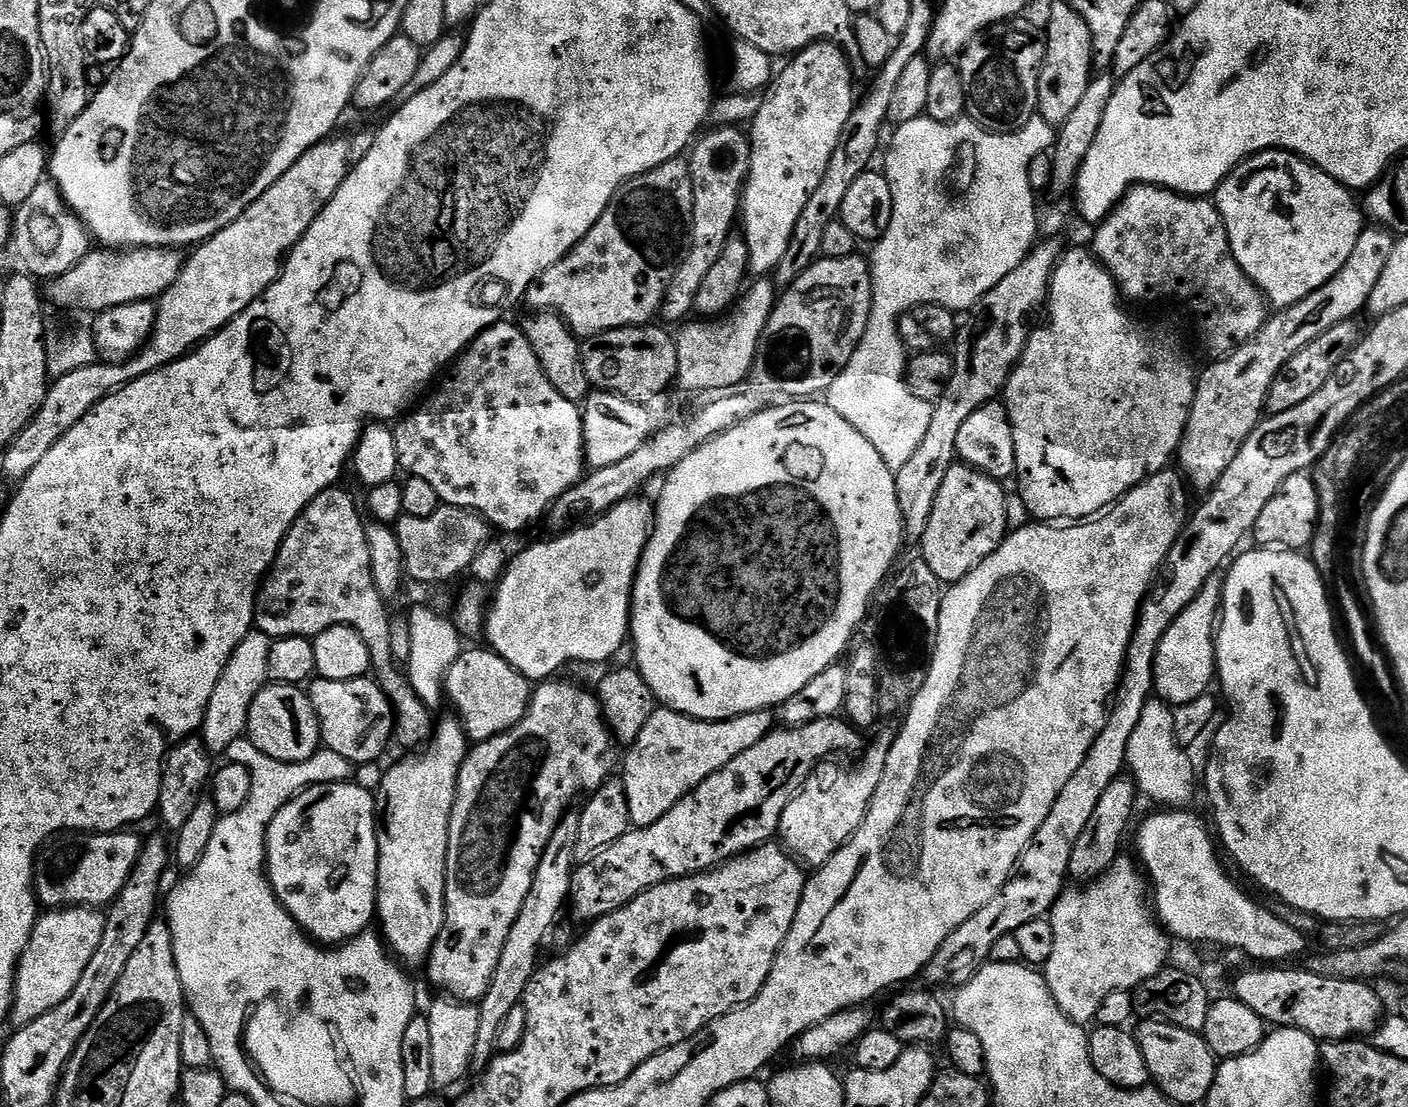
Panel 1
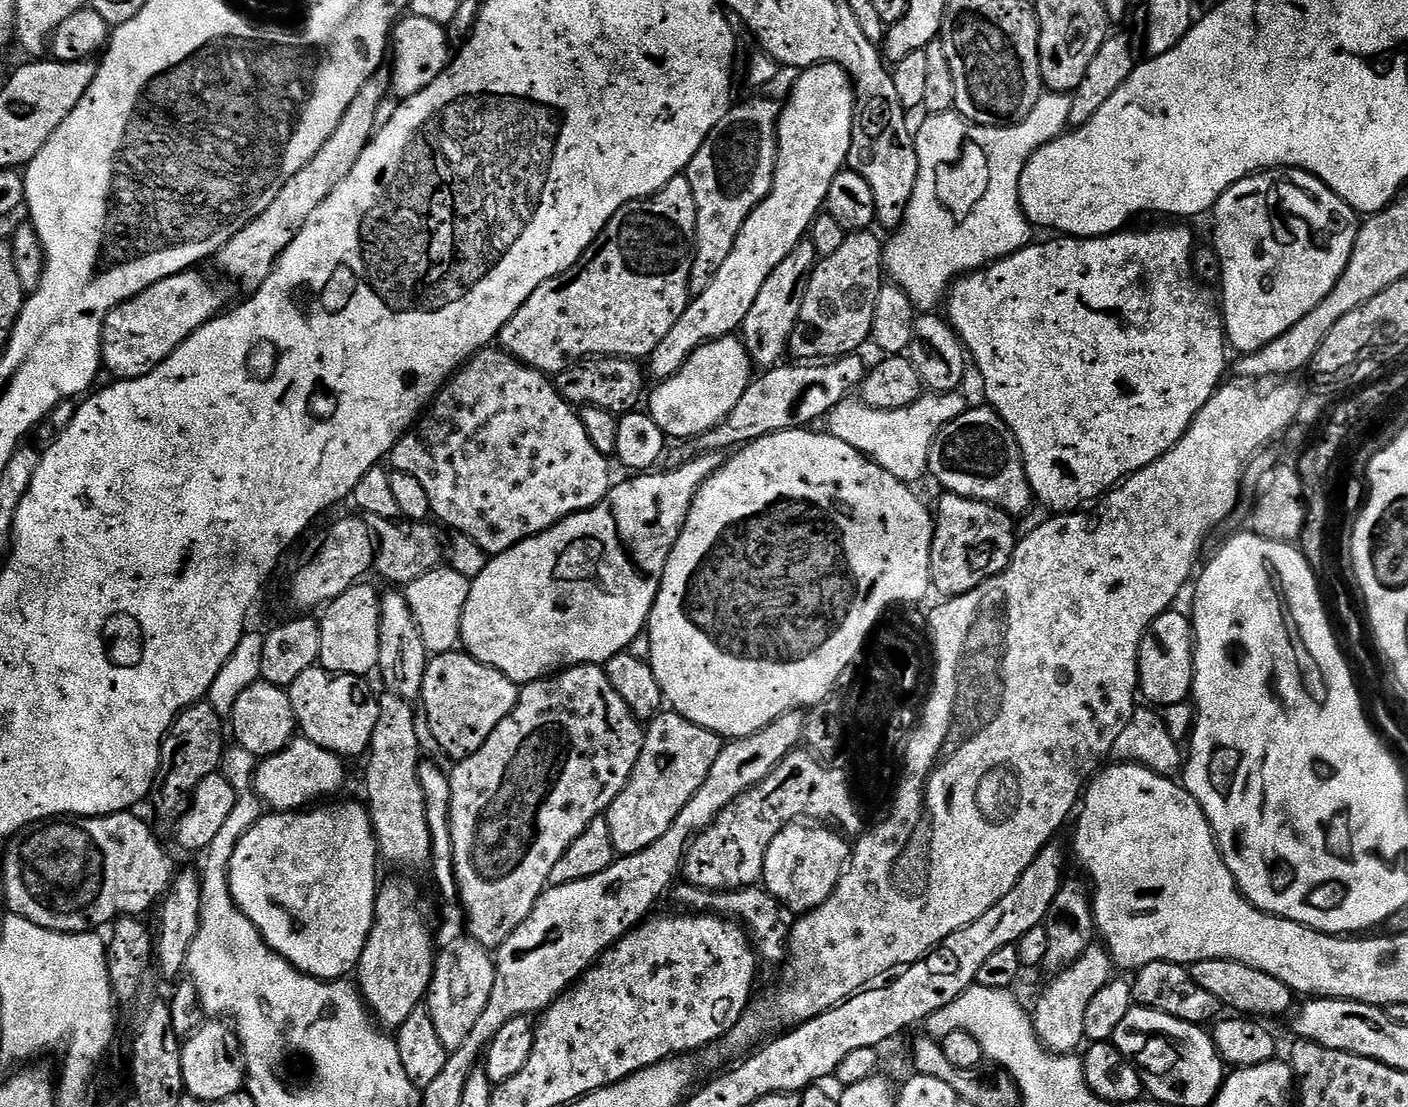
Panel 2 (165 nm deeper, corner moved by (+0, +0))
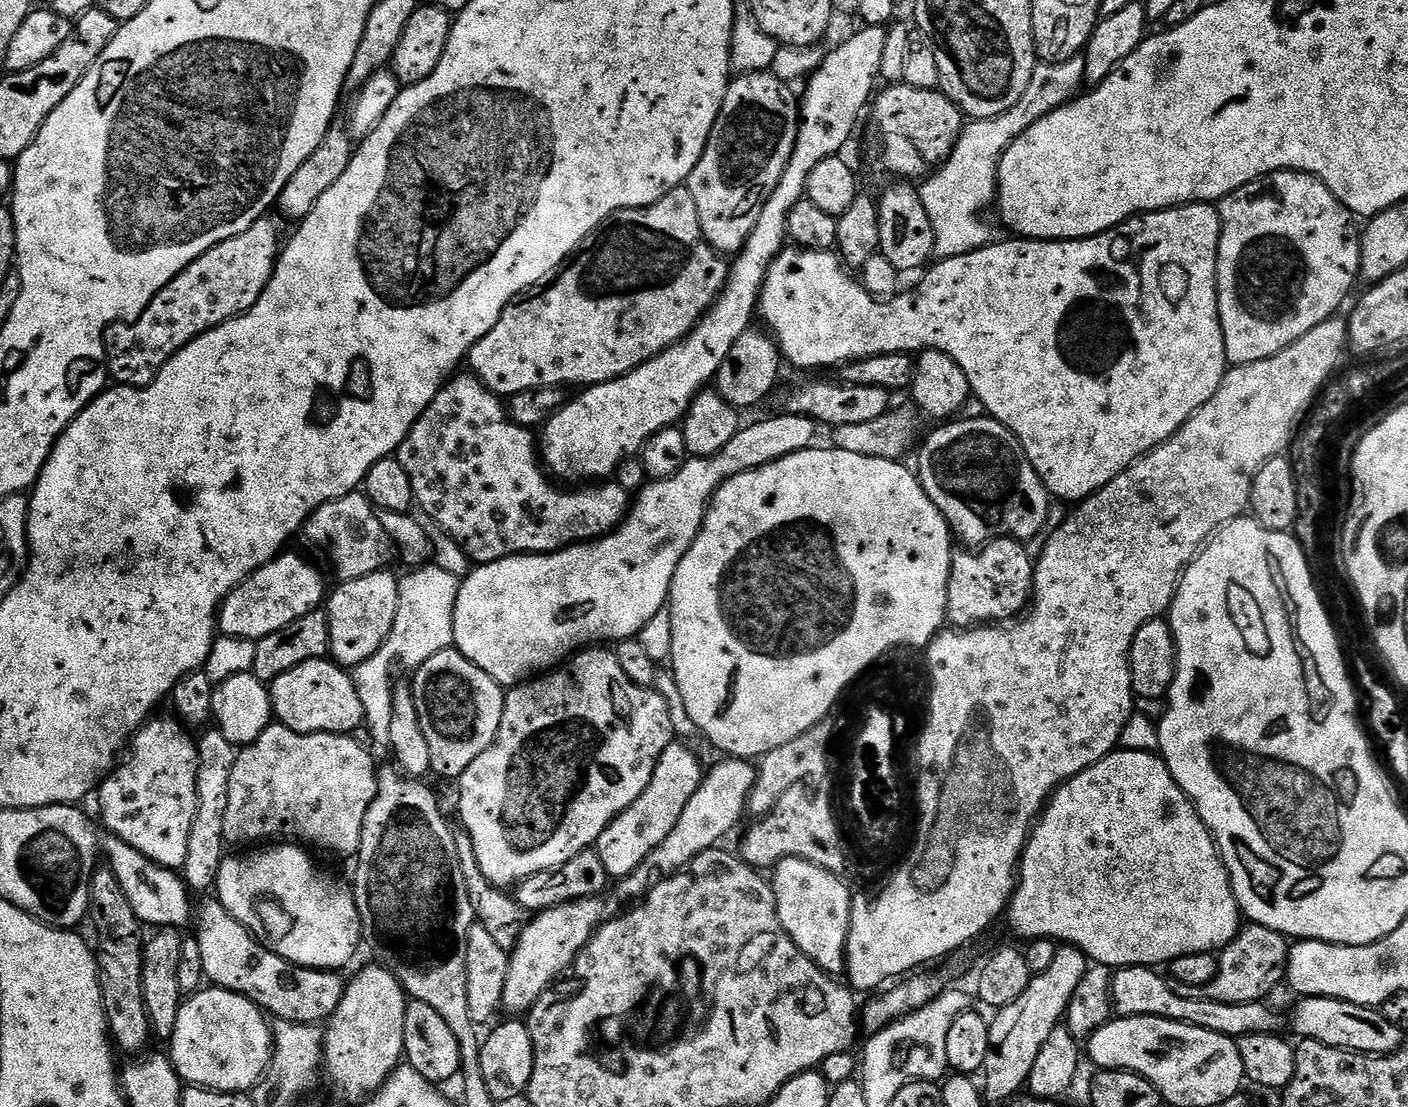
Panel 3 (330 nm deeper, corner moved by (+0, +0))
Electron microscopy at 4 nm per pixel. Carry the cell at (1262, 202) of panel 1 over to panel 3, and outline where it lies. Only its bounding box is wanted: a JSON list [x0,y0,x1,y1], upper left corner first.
[1216,172,1362,365]

